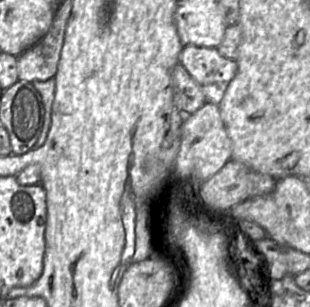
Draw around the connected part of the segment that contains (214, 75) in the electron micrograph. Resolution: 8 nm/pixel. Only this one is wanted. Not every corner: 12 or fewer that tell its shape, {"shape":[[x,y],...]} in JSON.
{"shape":[[185,45],[179,63],[219,104],[236,60],[217,48]]}

